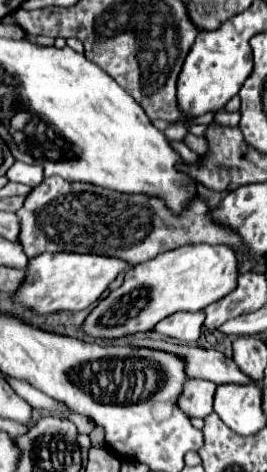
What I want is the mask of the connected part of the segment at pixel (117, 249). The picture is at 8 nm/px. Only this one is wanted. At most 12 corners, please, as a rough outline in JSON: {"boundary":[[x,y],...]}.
{"boundary":[[45,178],[17,210],[19,244],[147,262],[185,244],[245,248],[195,196]]}

